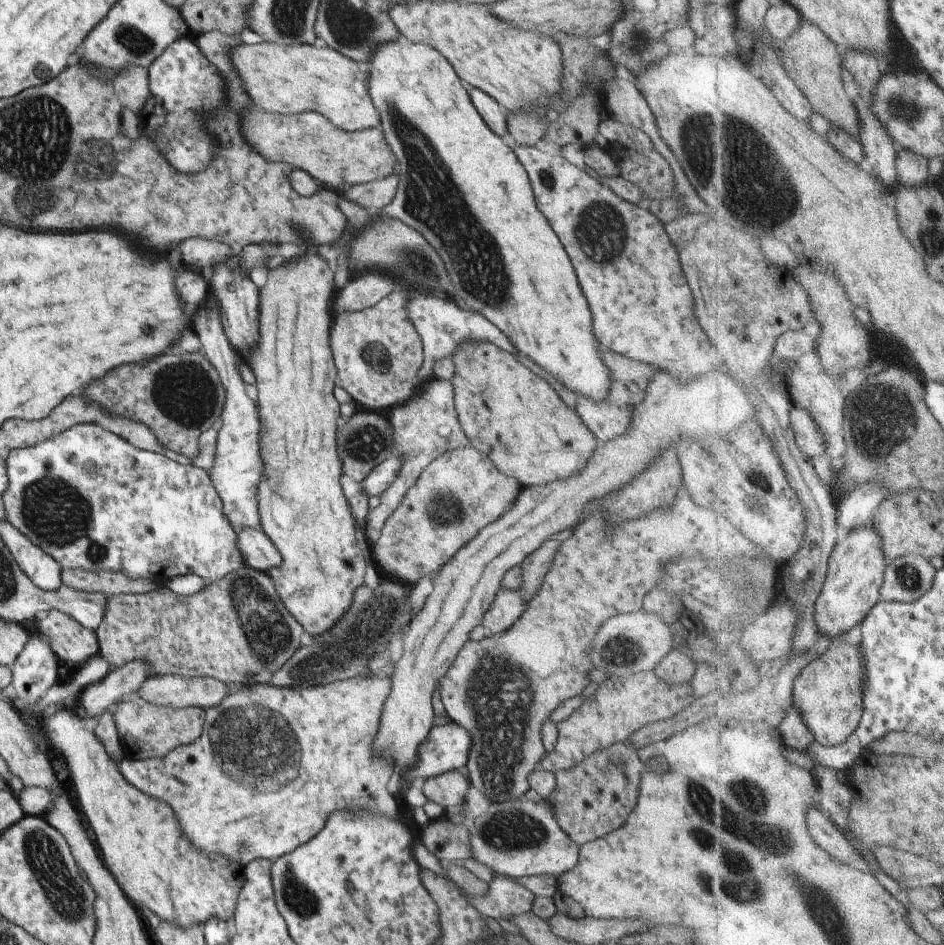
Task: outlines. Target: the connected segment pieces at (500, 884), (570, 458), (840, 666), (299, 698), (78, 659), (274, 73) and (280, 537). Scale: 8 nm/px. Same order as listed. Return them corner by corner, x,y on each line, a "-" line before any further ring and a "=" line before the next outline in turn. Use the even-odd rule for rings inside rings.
496,876
489,884
488,894
475,897
462,890
468,896
470,904
485,916
498,920
510,920
520,914
528,914
534,905
535,896
525,886
512,878
=
460,342
448,358
455,366
454,376
449,381
454,387
454,402
462,430
469,445
489,456
502,474
515,478
523,488
570,479
586,468
596,450
596,438
544,378
492,342
=
848,638
842,639
838,647
825,647
818,654
818,659
811,662
804,672
796,679
796,688
794,688
794,700
792,705
796,704
812,732
816,734
816,742
826,746
840,746
846,744
854,732
857,732
865,712
865,697
863,696
865,681
865,670
862,662
862,654
858,645
853,645
=
373,673
370,676
362,676
362,678
348,678
324,685
308,684
304,687
292,688
275,687
268,684
266,680
257,681
240,688
238,692
230,691
220,704
216,704
214,708
205,709
202,734
194,743
178,746
163,758
142,758
137,761
123,758
124,762
119,760
120,772
138,790
146,792
154,800
160,800
162,804
168,804
176,814
178,830
182,830
182,836
186,840
190,840
190,844
194,844
194,848
198,848
200,852
214,852
214,854
230,860
230,864
238,864
239,867
248,866
254,860
274,860
314,838
324,828
324,824
332,812
360,808
361,810
380,812
384,816
390,816
392,820
397,818
398,806
392,791
388,789
390,780
396,778
396,768
386,756
372,752
372,744
374,744
374,738
380,728
382,709
388,694
390,694
390,686
392,686
392,675
378,678
=
50,610
35,621
36,631
42,632
58,659
73,668
99,656
100,646
94,630
84,628
77,620
59,610
=
262,41
254,45
240,44
232,48
228,56
257,110
285,115
317,112
346,132
381,126
378,110
374,108
368,92
369,68
347,59
334,49
=
307,247
304,254
298,255
296,260
284,260
280,266
268,270
268,280
260,288
260,316
258,316
258,342
254,350
248,356
248,366
251,368
256,378
259,398
259,413
262,419
262,432
260,432
260,452
264,460
264,476
258,486
258,500
260,513
260,528
268,535
268,538
274,543
274,546
281,554
281,562
270,568
267,574
271,576
276,586
276,592
280,600
288,609
288,612
294,616
300,626
312,636
320,636
324,632
330,632
342,616
346,616
346,610
350,604
354,604
354,594
358,586
366,586
365,576
368,570
368,560
371,560
369,553
362,551
356,540
356,521
352,516
349,500
346,500
342,486
340,485
340,476
342,476
342,462
338,456
338,444
336,436
338,435
338,420
342,417
339,411
339,403
334,397
334,386
337,382
337,372
330,348
330,326
332,326
332,312
330,312
330,302
332,302
332,292
334,292
334,272
330,264
320,256
316,247

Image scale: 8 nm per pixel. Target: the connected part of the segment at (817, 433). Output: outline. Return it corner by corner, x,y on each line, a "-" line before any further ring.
795,406
792,408
795,445
812,460
818,456
824,456
824,452
826,452
826,438
818,426
820,426
818,420
812,418
812,414
804,407

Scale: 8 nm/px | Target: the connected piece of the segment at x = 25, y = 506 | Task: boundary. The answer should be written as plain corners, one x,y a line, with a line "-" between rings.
81,424
70,428
66,432
60,432
58,436
52,436
50,440
42,440
34,446
17,448
10,452
10,456
5,460
6,472
8,472
8,488
1,494
6,508
6,520
22,531
24,536
28,536
32,542
48,552
60,566
64,569
82,569
88,572
124,572
128,578
155,578
157,584
163,585
166,580
174,576
186,576
195,574
201,576
205,581
212,581
224,578
232,572
240,571
245,566
242,553
238,552
236,546
237,532
230,526
226,516
222,498
218,496
212,480
205,469
195,466
184,466
172,461
167,455
142,450
124,440
121,436
116,436
113,432
104,430
96,424

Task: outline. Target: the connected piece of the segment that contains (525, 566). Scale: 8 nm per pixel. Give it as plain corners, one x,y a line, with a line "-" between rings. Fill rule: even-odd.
559,540
546,541
520,565
523,572
523,584
520,590
528,600
541,587
548,570
550,570
550,564
561,545
562,542

